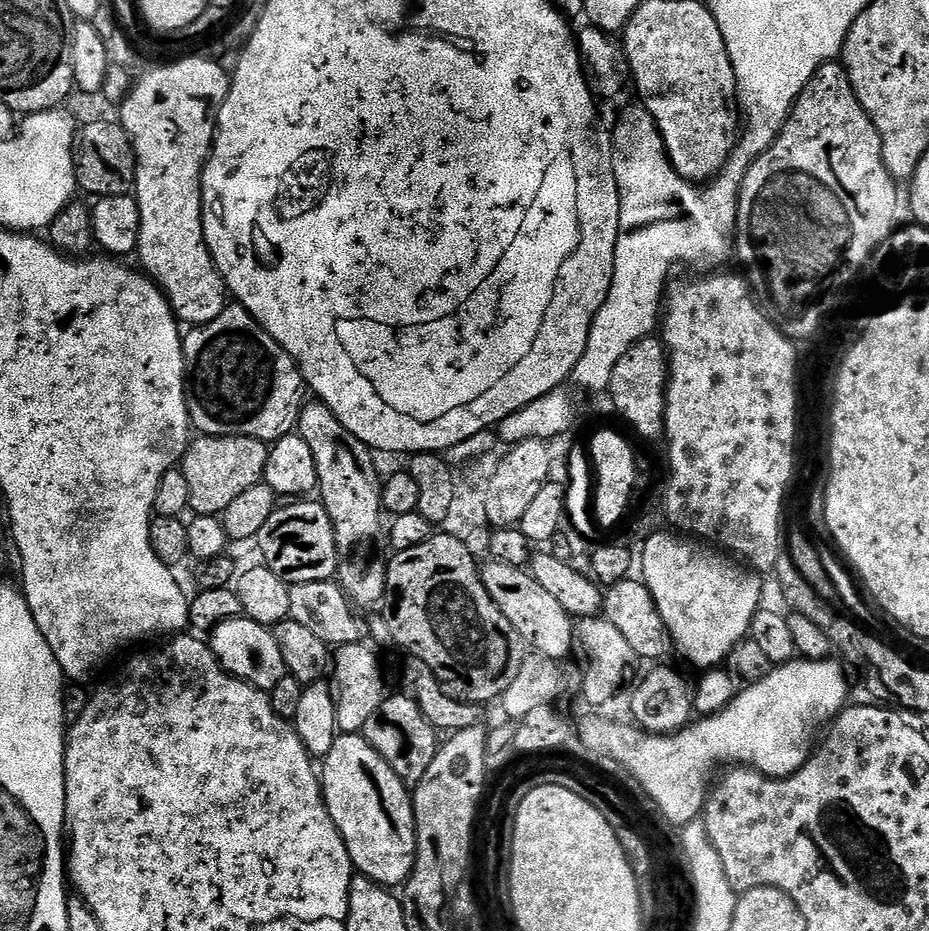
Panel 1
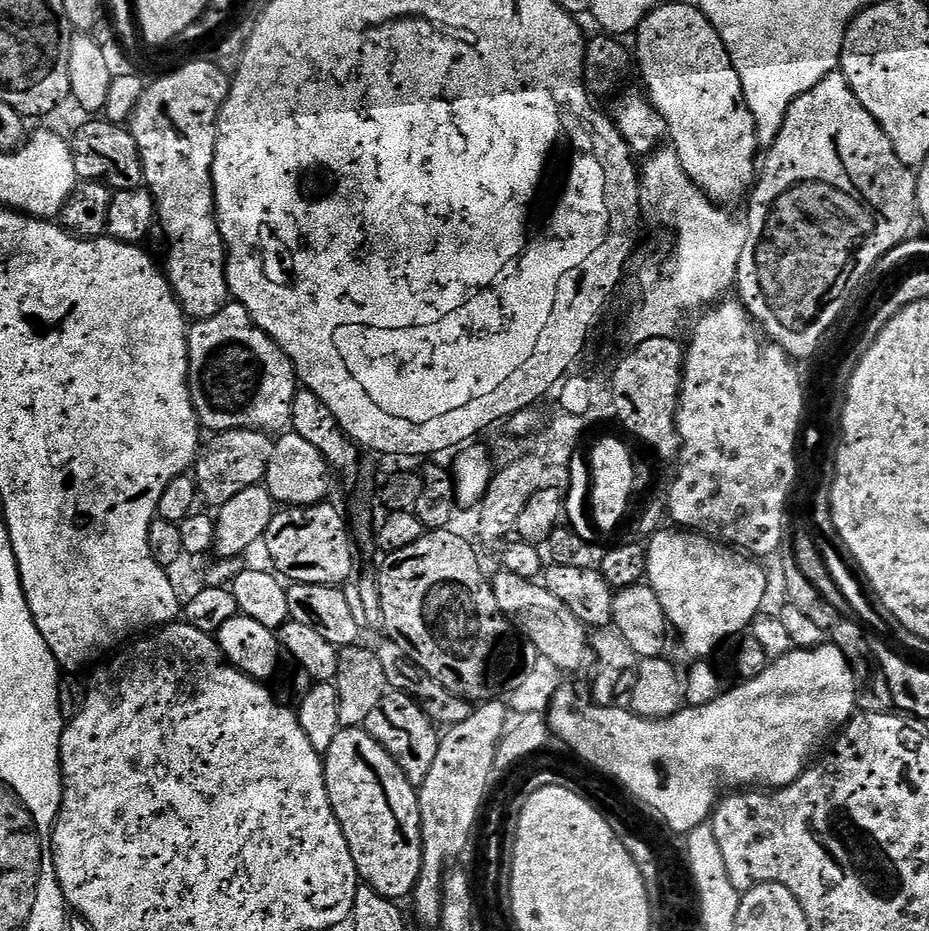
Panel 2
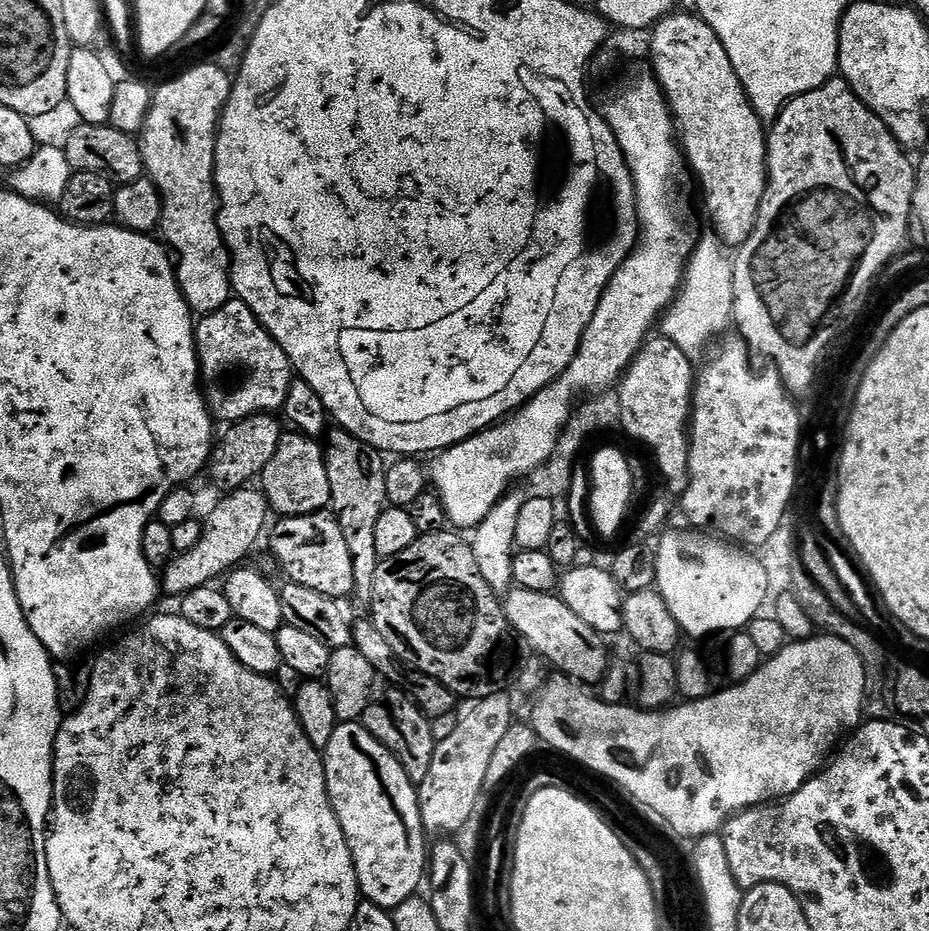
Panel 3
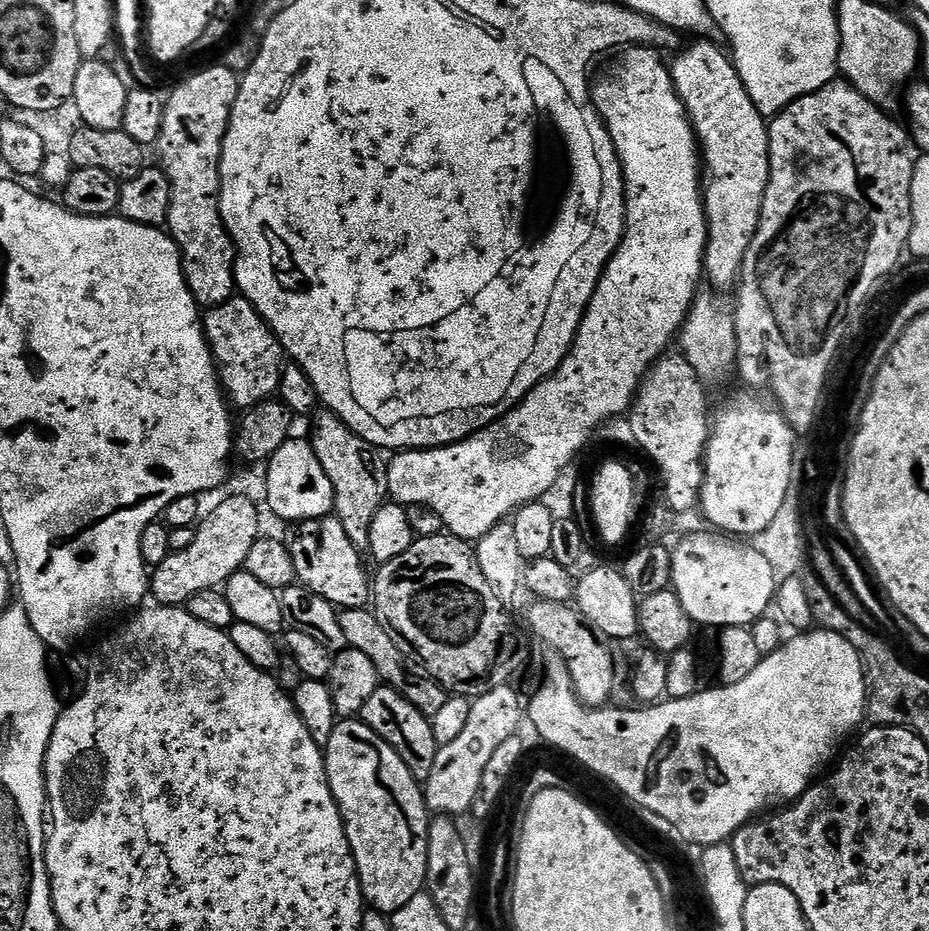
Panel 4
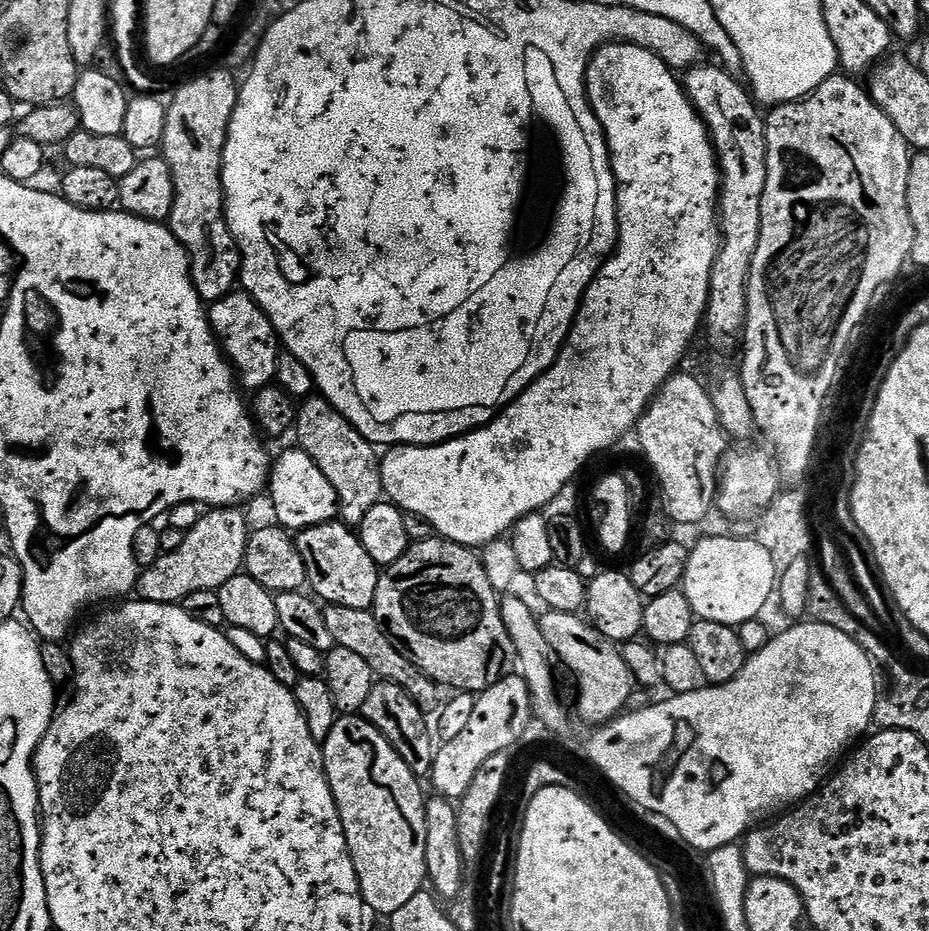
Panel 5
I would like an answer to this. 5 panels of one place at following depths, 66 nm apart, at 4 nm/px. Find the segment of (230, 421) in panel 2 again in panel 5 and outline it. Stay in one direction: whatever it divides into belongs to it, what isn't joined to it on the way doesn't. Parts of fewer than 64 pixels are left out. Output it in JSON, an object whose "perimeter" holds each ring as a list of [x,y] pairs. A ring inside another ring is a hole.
{"perimeter":[[[233,290],[230,295],[223,296],[221,300],[216,300],[207,305],[206,315],[225,357],[230,361],[239,383],[245,389],[247,389],[246,387],[249,390],[264,388],[267,384],[275,381],[276,367],[278,366],[282,345],[276,335],[274,326],[270,322],[270,318],[261,310],[258,302],[254,302],[252,295],[243,290]]]}

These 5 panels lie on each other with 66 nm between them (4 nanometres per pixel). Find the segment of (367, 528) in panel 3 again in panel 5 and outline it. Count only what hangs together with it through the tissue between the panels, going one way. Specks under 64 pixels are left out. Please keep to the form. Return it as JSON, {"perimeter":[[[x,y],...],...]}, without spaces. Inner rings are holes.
{"perimeter":[[[313,394],[297,409],[294,437],[297,445],[313,458],[338,494],[341,521],[349,527],[359,527],[371,506],[381,503],[380,456],[375,445],[358,433],[354,425],[327,399]]]}

